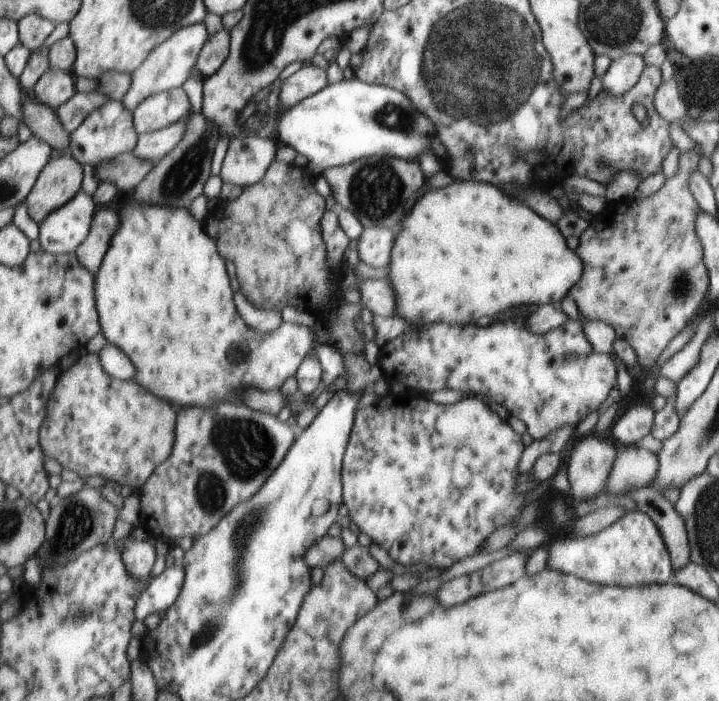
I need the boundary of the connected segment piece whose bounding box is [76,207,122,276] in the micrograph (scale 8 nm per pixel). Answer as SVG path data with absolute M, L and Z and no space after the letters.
M109 207L98 209L88 240L76 252L94 276L100 272L104 259L112 248L116 230L120 230L120 226L122 226L122 220L120 220L119 212L114 212Z

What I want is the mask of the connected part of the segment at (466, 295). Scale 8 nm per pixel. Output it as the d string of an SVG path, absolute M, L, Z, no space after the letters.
M460 180L460 182L453 182L446 188L438 188L438 190L430 190L426 192L418 202L406 213L404 220L401 222L401 232L397 236L396 246L393 247L392 259L390 260L388 280L394 288L396 294L396 316L410 322L411 326L430 326L434 323L444 324L466 324L484 316L494 316L504 312L506 308L514 308L514 306L522 306L522 304L554 304L559 306L562 298L569 294L570 288L582 278L582 262L580 258L574 254L574 251L568 248L564 235L560 232L557 226L552 222L548 222L546 218L538 216L534 210L530 210L528 206L520 204L520 200L504 194L500 187L496 185L486 184L476 180Z

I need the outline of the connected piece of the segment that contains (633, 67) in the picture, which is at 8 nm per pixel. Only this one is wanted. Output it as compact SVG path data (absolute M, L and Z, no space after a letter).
M626 54L614 58L603 74L601 90L610 92L612 96L626 94L641 79L645 65L644 57L638 54Z

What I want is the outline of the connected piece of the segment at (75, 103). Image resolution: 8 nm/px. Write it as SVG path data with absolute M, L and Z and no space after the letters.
M95 90L90 93L77 92L69 103L66 103L60 109L57 109L57 113L60 122L64 124L64 128L72 134L76 132L84 121L91 115L100 110L103 106L106 106L110 102L110 98L106 94Z

